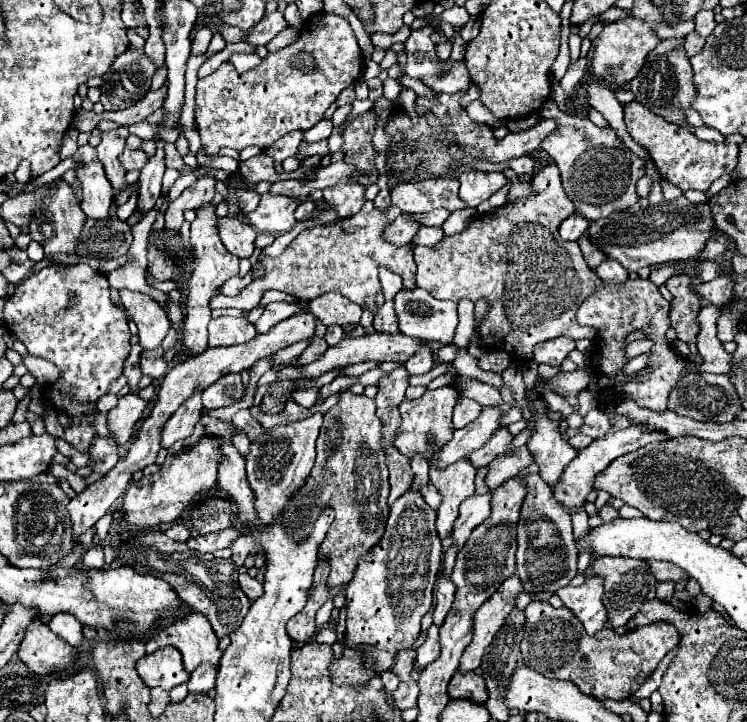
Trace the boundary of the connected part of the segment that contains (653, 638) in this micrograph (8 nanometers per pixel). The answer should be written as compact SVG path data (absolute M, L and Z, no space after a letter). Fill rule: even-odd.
M531 601L525 609L525 617L527 625L521 641L521 653L527 661L527 667L551 679L573 681L583 693L599 701L623 701L631 697L657 669L659 661L679 643L679 631L675 625L665 621L639 627L625 635L617 635L611 629L601 629L589 637L583 625L579 625L573 613L565 607L555 609L549 603Z

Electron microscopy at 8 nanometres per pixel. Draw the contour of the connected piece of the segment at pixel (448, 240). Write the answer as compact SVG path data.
M547 165L535 171L533 189L537 195L529 199L519 199L515 203L503 205L491 213L491 221L473 221L465 231L443 237L441 243L433 247L415 247L415 263L417 263L417 287L425 289L435 299L445 301L459 301L469 299L477 303L479 299L485 299L489 303L489 313L479 323L479 339L487 351L501 349L509 353L513 359L531 361L533 359L533 347L541 341L555 339L559 335L567 335L571 339L593 339L595 329L581 327L575 321L575 311L583 303L583 297L589 297L601 281L595 277L593 269L585 263L581 249L577 243L563 241L559 237L559 225L565 221L571 213L575 213L573 201L567 197L561 185L559 169L557 165Z

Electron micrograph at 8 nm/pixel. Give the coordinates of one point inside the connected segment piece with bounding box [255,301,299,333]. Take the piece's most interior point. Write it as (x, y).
(274, 312)

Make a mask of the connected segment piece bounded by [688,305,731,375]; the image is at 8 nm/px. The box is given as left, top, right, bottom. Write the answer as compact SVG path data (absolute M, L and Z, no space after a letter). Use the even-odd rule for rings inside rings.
M705 305L699 311L699 333L697 333L697 351L705 359L703 365L693 364L690 372L698 373L729 373L731 371L731 355L723 349L721 341L717 339L715 321L719 319L721 309L715 305Z

